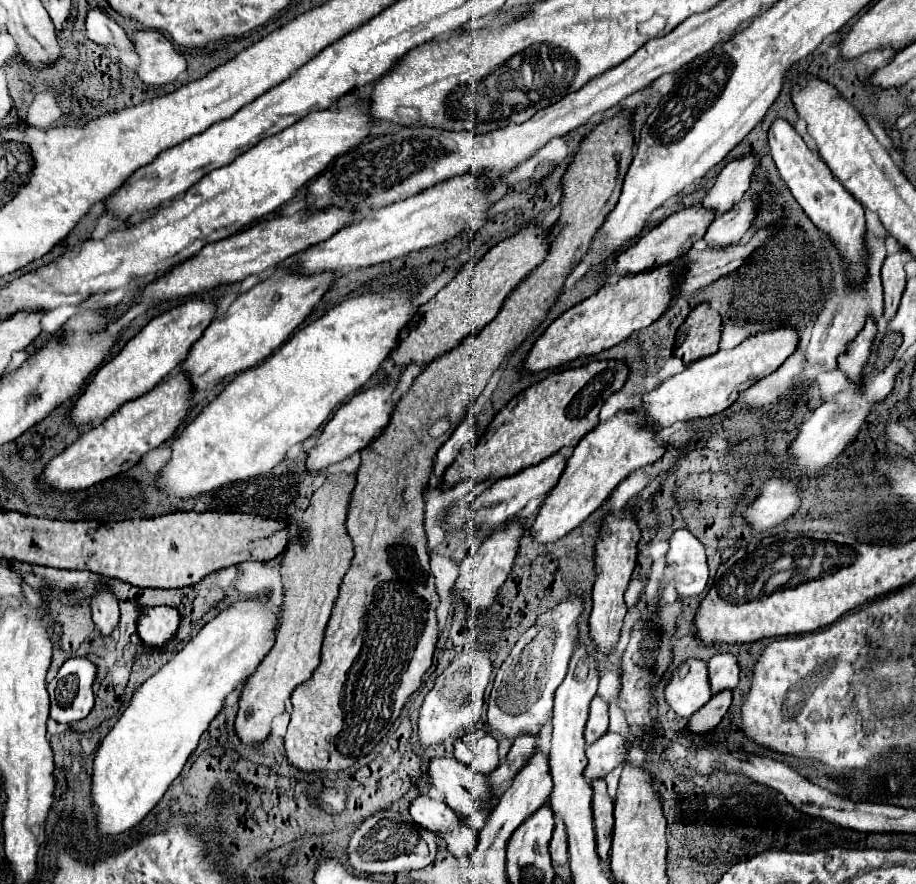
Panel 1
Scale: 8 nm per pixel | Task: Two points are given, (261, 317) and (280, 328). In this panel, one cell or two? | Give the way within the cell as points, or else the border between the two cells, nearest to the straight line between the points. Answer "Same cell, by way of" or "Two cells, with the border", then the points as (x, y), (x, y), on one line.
Same cell, by way of (261, 326)

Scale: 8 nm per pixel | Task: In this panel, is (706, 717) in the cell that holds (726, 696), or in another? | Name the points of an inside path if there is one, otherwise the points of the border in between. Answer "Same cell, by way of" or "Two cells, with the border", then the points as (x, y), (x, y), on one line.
Same cell, by way of (709, 708)

